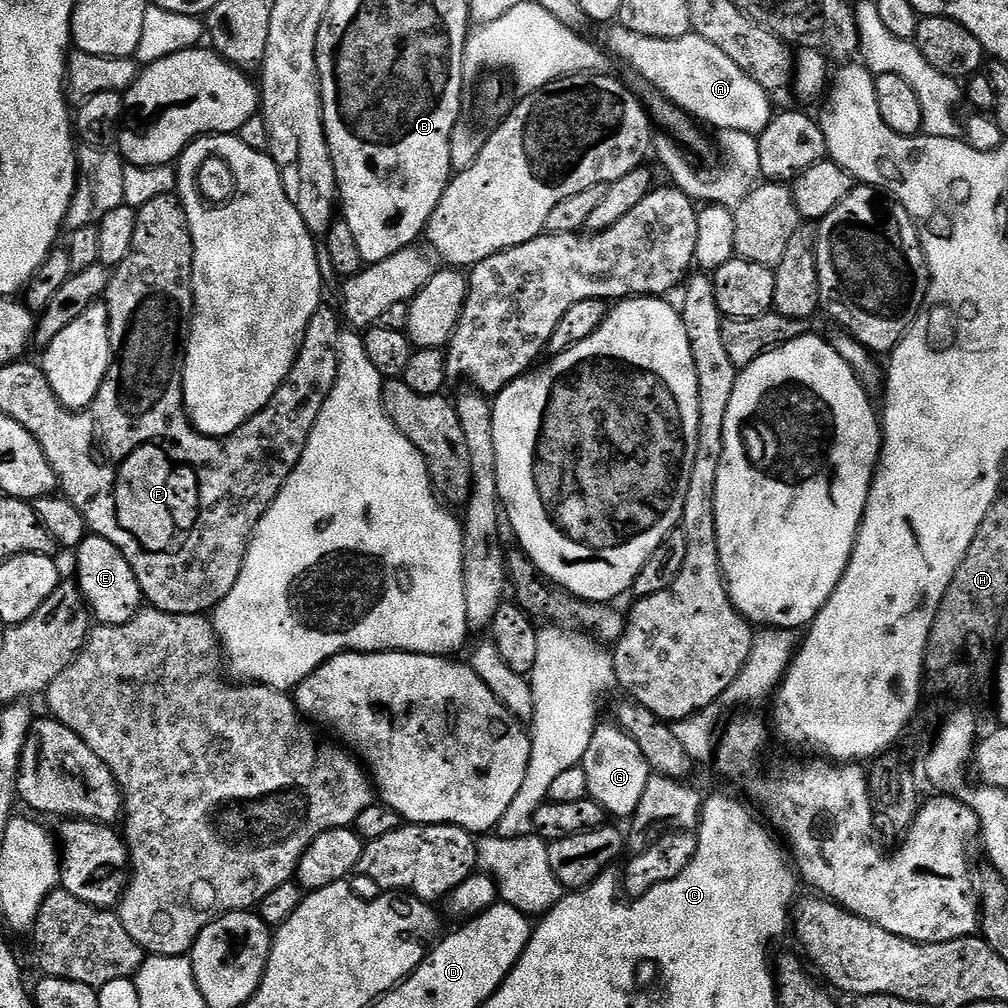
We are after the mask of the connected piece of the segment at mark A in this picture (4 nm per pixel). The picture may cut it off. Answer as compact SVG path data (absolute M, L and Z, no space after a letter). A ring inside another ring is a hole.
M619 24L611 25L607 29L607 51L618 56L655 91L662 93L679 110L684 111L699 123L706 123L716 127L717 131L742 132L758 136L769 125L774 115L774 105L762 86L746 75L718 46L711 45L696 33L688 33L682 38L660 39L649 38L646 35L636 34L626 30Z

